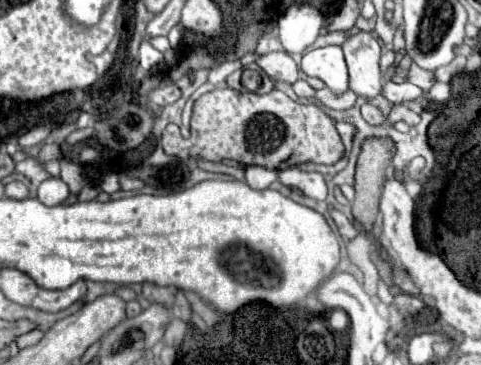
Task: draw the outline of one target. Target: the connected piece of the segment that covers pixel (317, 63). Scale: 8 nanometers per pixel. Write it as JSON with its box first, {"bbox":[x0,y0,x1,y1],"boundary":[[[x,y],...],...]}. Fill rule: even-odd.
{"bbox":[301,46,349,96],"boundary":[[[325,46],[325,48],[317,48],[317,50],[307,52],[303,56],[301,70],[311,78],[323,80],[325,86],[335,96],[345,94],[349,88],[347,64],[345,64],[341,46]]]}

